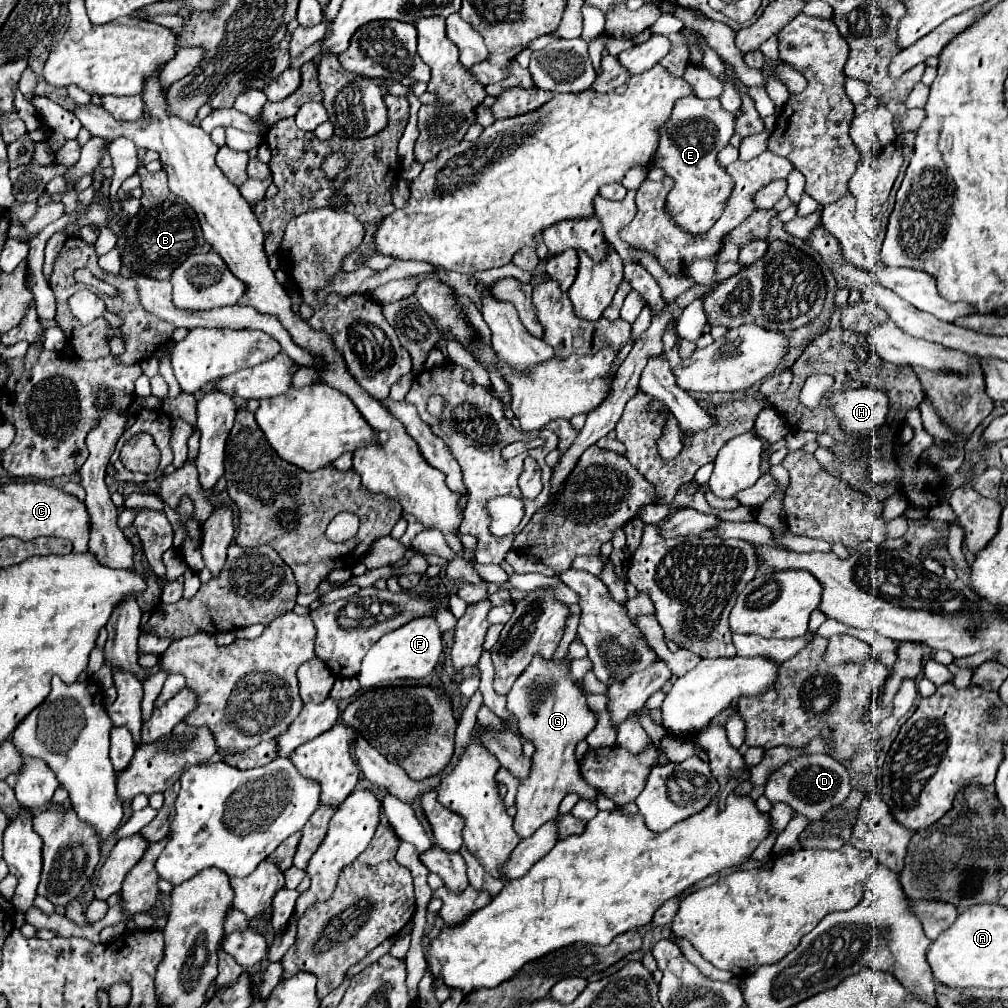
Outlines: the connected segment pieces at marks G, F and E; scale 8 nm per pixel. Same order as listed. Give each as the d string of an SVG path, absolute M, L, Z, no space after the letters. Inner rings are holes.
M535 656L527 670L517 678L511 692L507 694L507 708L519 720L519 732L523 740L531 740L535 744L533 754L533 770L527 780L521 780L517 802L519 810L515 814L515 832L521 838L529 838L535 830L539 830L545 822L557 818L559 802L569 792L577 792L581 798L595 800L597 790L589 786L577 766L575 744L585 740L587 734L595 728L595 714L587 708L585 696L577 688L571 678L569 662L563 664L559 660L543 660ZM531 712L537 712L535 716Z
M417 618L387 636L383 636L371 650L365 654L361 662L361 672L357 680L363 688L383 688L391 686L395 680L421 680L435 668L439 656L443 652L441 630L435 618Z
M687 96L675 102L669 122L659 128L655 166L663 168L675 182L667 196L665 210L681 230L687 230L693 236L705 234L719 220L719 214L723 214L735 186L731 176L725 172L725 166L717 162L717 154L729 144L733 132L733 114L727 114L717 98L701 100L697 96Z

